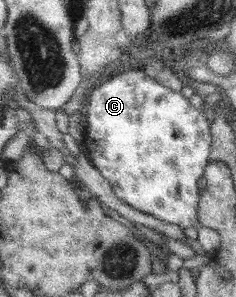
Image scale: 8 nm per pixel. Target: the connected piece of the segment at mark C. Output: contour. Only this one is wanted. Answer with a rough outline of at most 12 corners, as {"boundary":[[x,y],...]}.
{"boundary":[[144,69],[87,97],[116,195],[199,227],[211,118]]}

